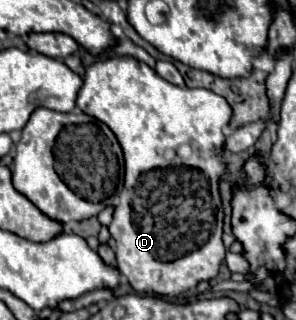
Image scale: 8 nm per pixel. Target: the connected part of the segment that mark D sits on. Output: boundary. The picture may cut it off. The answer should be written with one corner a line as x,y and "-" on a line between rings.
112,56
112,58
106,58
106,60
96,60
94,64
90,64
82,76
84,84
78,92
78,98
76,98
76,106
104,122
118,138
122,150
124,150
124,156
126,156
126,166
124,166
124,188
122,192
116,196
114,204
116,204
116,212
114,212
114,218
112,218
112,224
108,226
110,228
110,234
114,236
116,240
116,260
118,260
118,270
128,278
130,286
138,292
138,294
148,294
148,296
162,296
162,298
174,298
194,286
198,286
198,282
202,280
212,280
216,274
218,274
218,268
224,260
224,244
222,244
222,202
220,202
220,194
218,194
218,178
222,176
224,172
224,164
218,156
222,144
224,144
224,134
222,134
222,128
228,124
230,120
230,114
232,110
228,108
228,102
206,90
206,88
180,88
180,86
174,86
170,82
166,82
164,78
160,78
148,64
144,62
138,62
136,58
130,58
130,56

